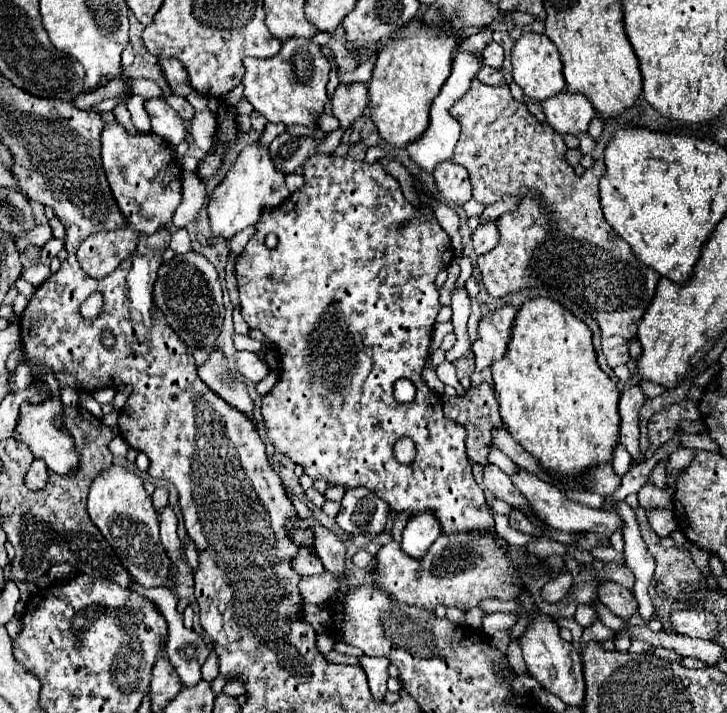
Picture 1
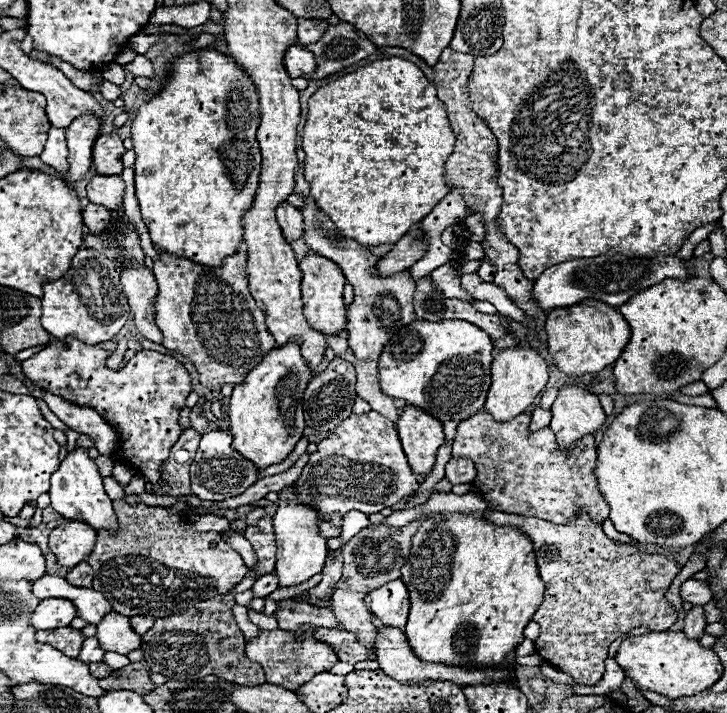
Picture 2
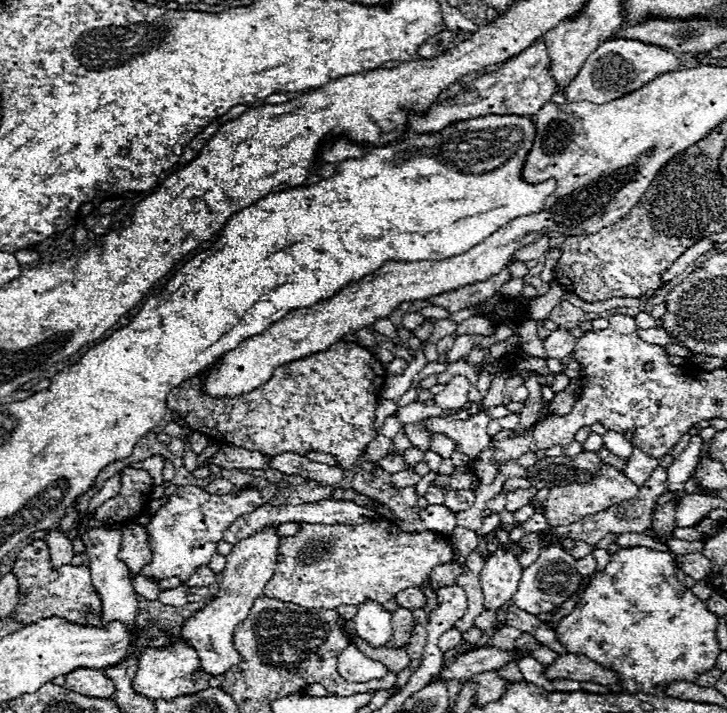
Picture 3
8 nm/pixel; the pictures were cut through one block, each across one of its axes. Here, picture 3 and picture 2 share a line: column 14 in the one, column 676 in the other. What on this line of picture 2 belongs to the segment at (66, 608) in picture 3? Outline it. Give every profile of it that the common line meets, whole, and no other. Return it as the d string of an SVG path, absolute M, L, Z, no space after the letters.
M484 512L484 516L494 524L518 526L534 542L540 578L546 584L544 602L532 616L532 620L540 624L540 634L534 640L534 648L548 664L568 672L578 684L592 686L602 678L604 660L608 658L608 646L624 632L636 626L646 626L648 630L660 632L660 630L668 630L676 622L678 612L666 600L666 592L672 580L676 578L676 574L680 572L680 566L674 556L648 554L648 552L640 552L636 546L616 544L610 538L606 538L606 534L602 532L602 526L592 524L592 520L586 514L578 516L574 522L566 526L552 524L540 518L506 514L506 512Z

